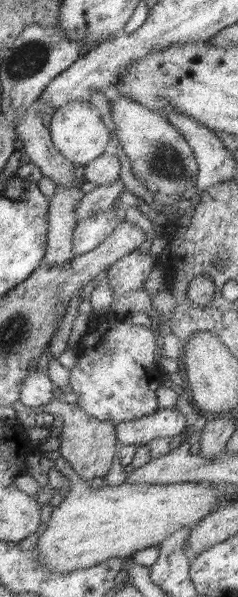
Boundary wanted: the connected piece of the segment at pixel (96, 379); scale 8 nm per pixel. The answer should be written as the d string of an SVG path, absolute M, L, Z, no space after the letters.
M110 313L94 315L86 333L78 341L78 361L70 371L69 385L78 397L76 405L90 417L109 421L114 426L125 421L138 420L158 412L156 389L163 386L165 375L157 365L156 339L147 326L133 324L130 320Z

